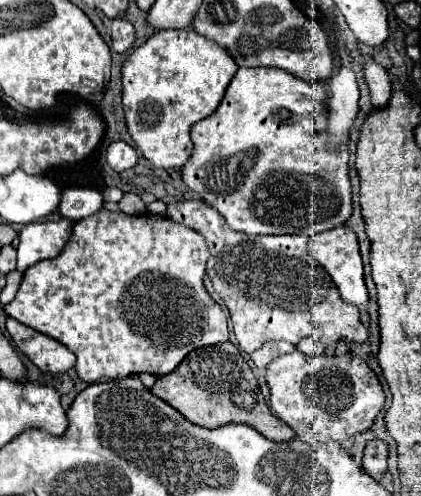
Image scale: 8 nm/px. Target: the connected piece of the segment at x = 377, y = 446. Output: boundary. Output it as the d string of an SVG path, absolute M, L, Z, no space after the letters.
M378 438L370 440L366 450L364 450L364 458L362 458L364 470L374 480L382 480L382 476L386 472L386 460L388 460L388 444L378 440Z

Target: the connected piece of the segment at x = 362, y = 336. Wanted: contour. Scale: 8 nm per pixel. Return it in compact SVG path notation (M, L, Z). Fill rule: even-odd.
M202 200L170 202L166 216L182 226L194 228L208 242L210 260L206 274L230 310L234 334L244 352L250 354L268 340L298 344L308 336L324 346L338 340L366 342L368 328L360 322L358 306L350 306L340 298L330 274L308 254L308 236L248 236L234 232L226 224L226 218ZM256 282L260 286L254 286ZM238 284L244 284L244 288ZM254 288L260 290L256 298L244 294L244 290Z

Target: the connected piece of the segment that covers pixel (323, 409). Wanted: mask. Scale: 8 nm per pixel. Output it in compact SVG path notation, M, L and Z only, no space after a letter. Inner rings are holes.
M296 350L276 358L266 368L266 380L272 394L270 408L292 426L296 436L304 442L344 442L366 432L384 408L384 392L376 374L354 354L344 358L310 358Z

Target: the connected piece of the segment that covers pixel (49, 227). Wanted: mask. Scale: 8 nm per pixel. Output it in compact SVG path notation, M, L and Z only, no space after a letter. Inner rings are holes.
M56 218L48 222L34 222L20 230L20 246L18 246L18 272L24 272L32 264L56 258L72 232L72 220Z

